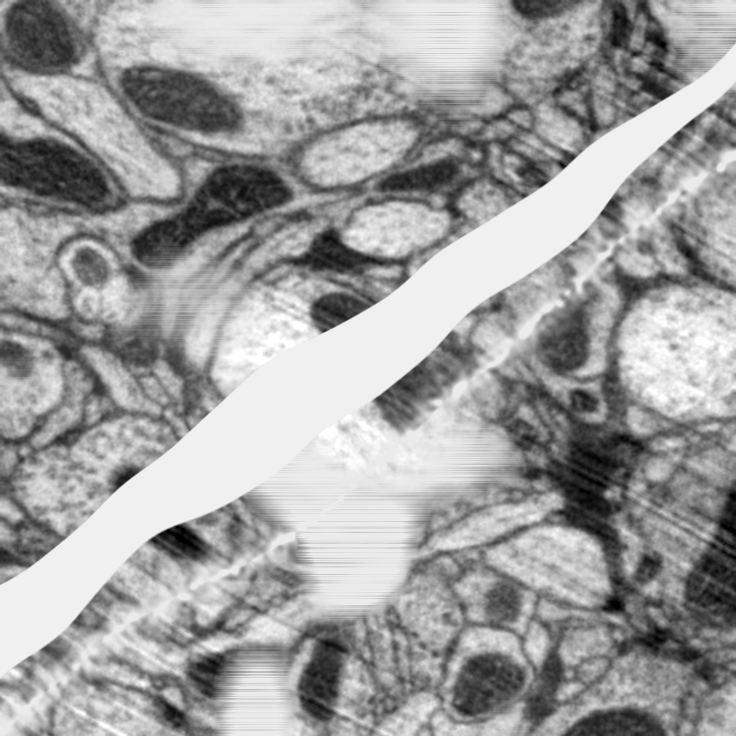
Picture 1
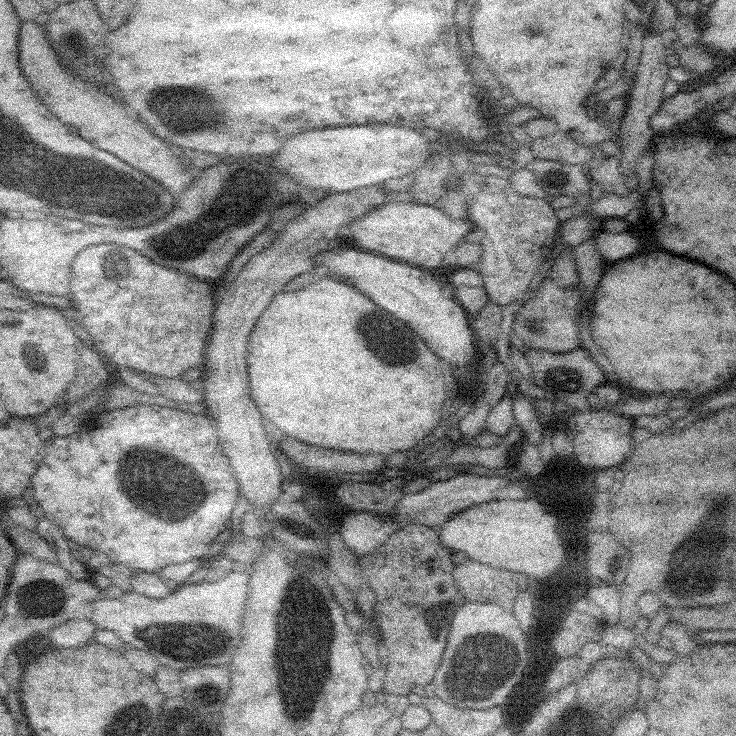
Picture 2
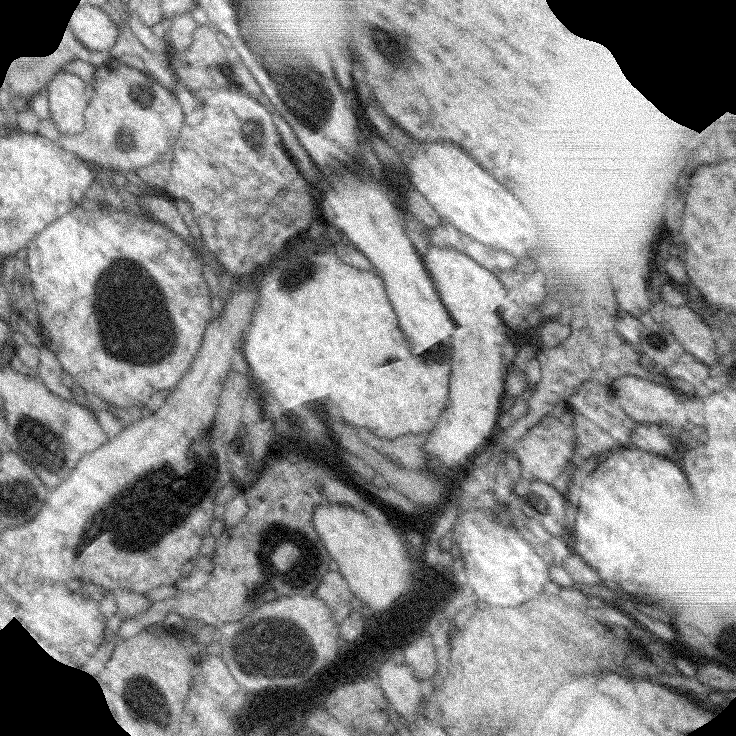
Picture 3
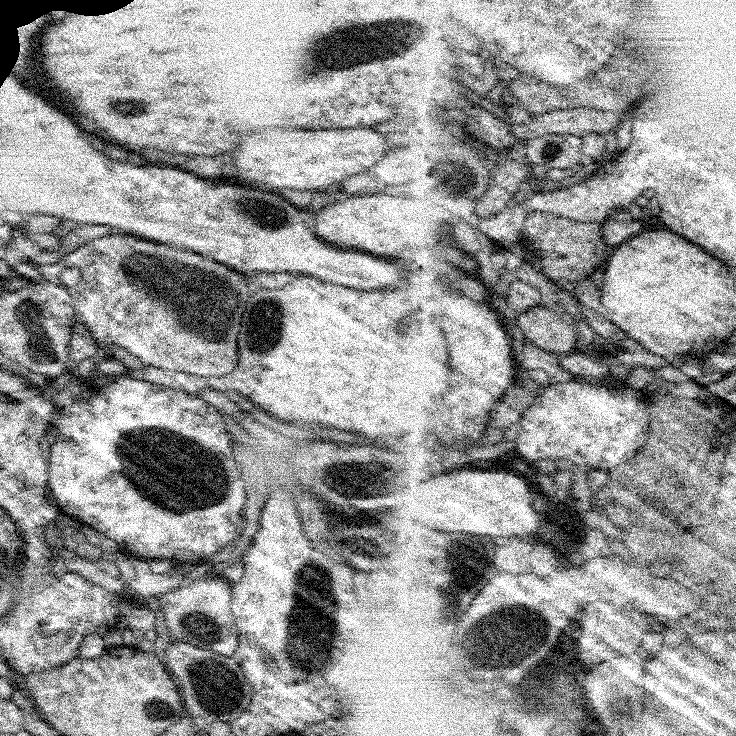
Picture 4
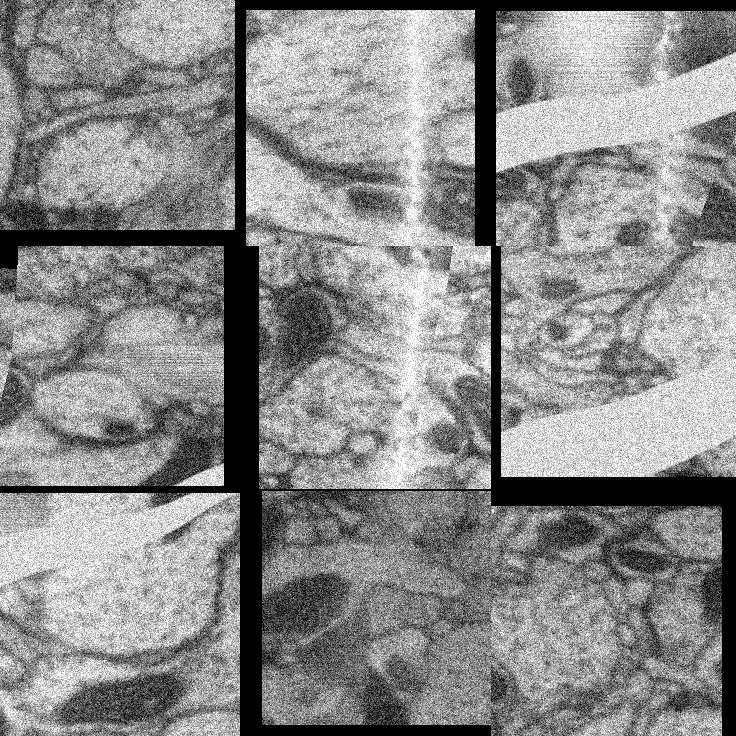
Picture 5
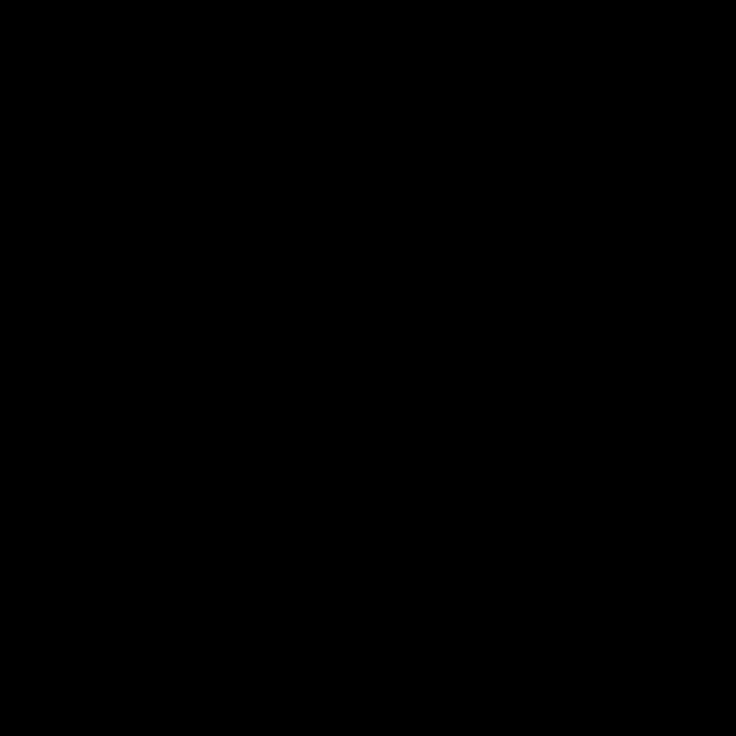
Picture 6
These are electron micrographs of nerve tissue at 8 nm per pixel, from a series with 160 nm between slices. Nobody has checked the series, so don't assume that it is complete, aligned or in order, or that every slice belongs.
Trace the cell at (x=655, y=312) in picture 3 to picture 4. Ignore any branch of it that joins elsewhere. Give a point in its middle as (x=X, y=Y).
(x=578, y=122)

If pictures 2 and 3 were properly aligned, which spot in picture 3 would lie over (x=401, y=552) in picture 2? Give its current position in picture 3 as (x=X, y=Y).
(x=281, y=510)

